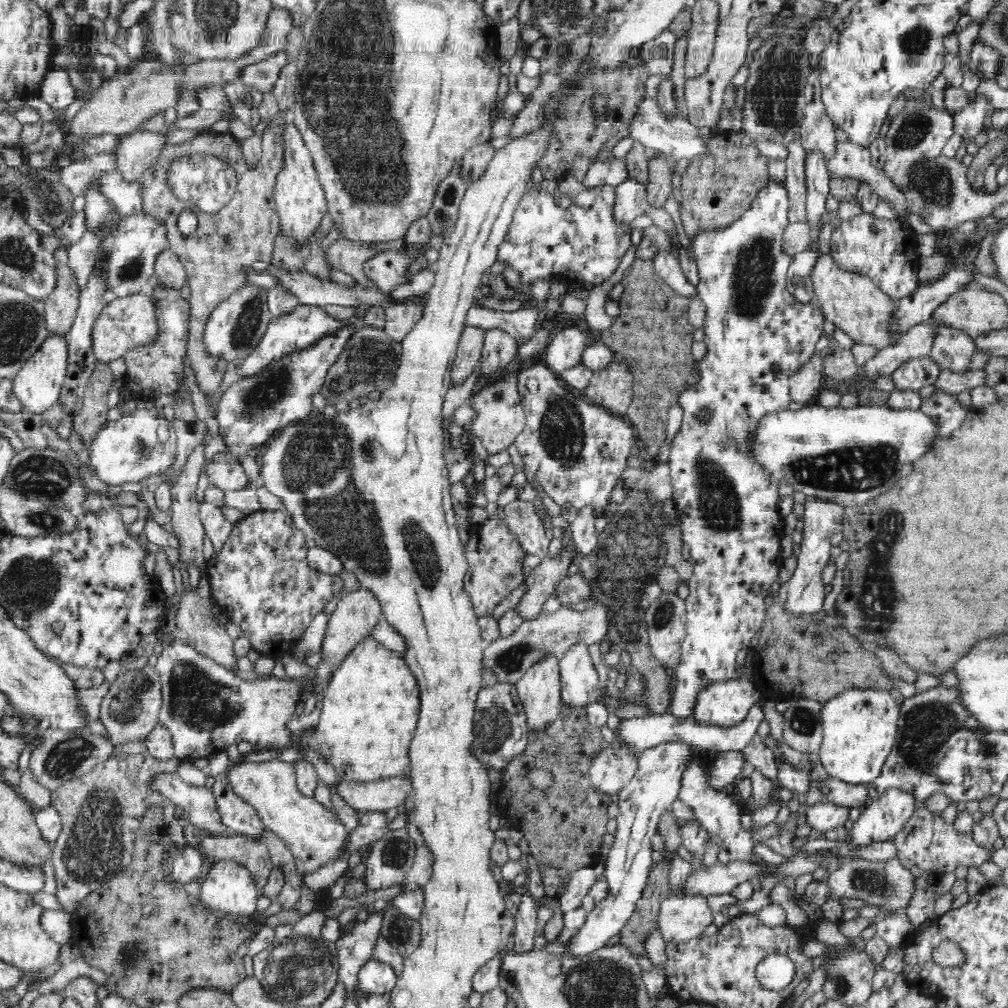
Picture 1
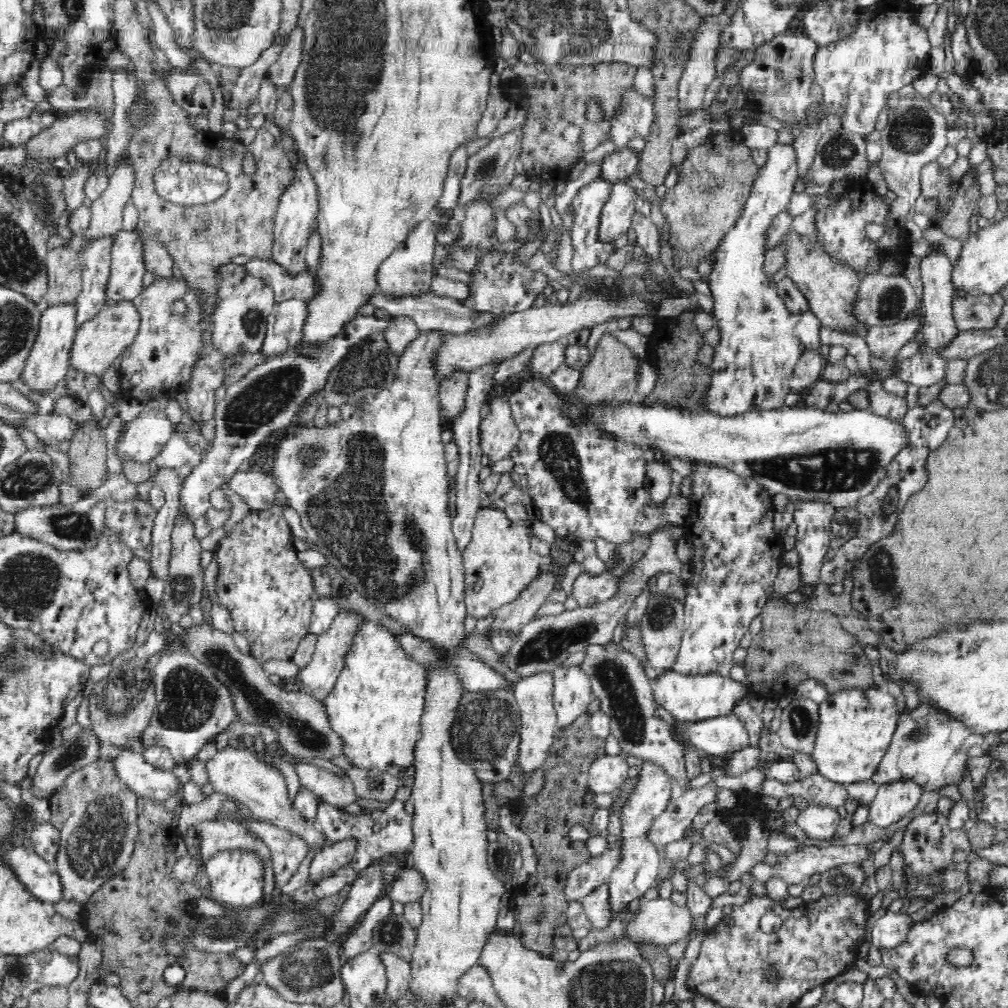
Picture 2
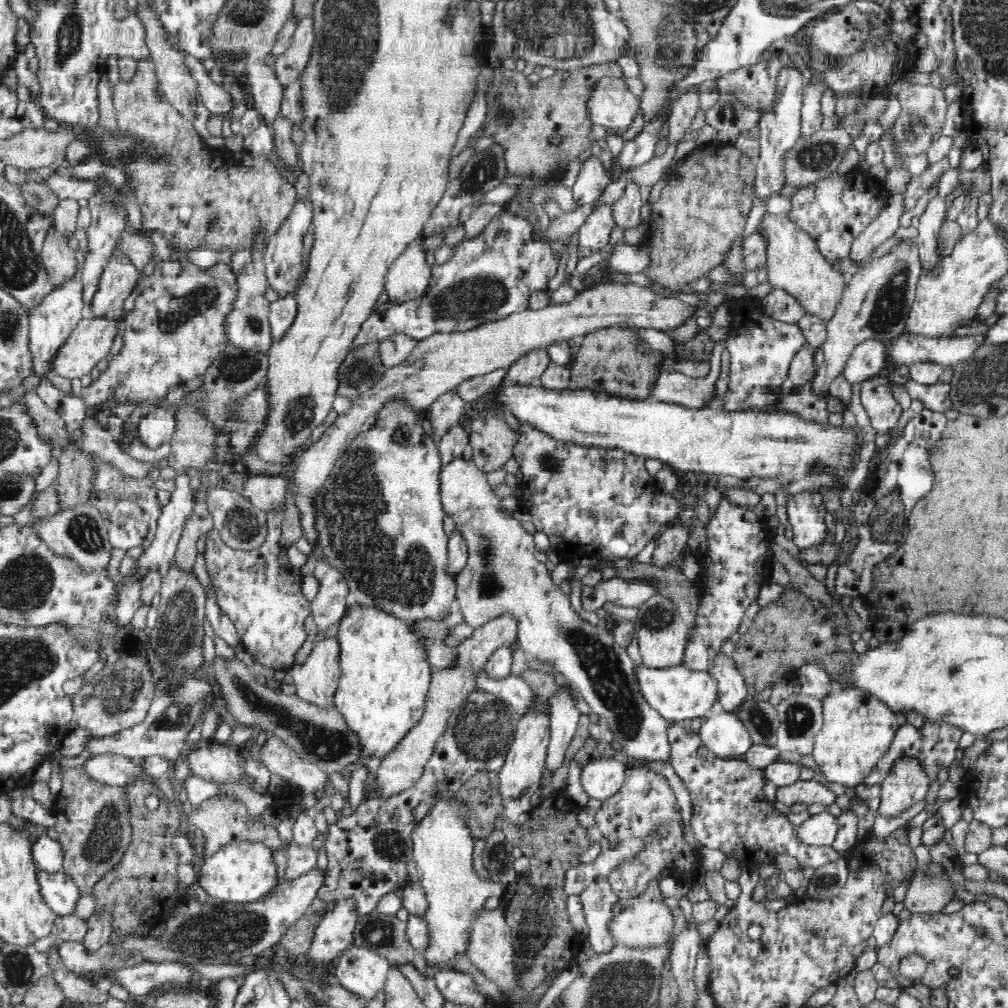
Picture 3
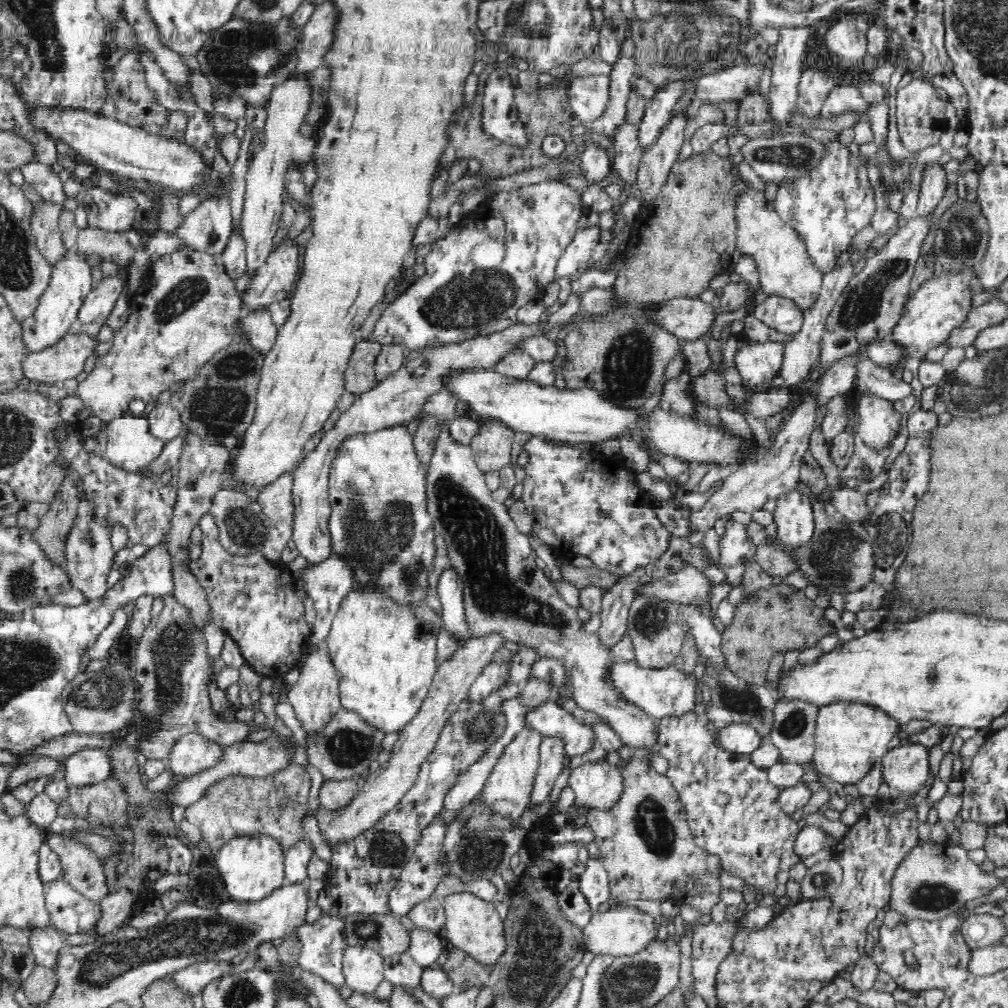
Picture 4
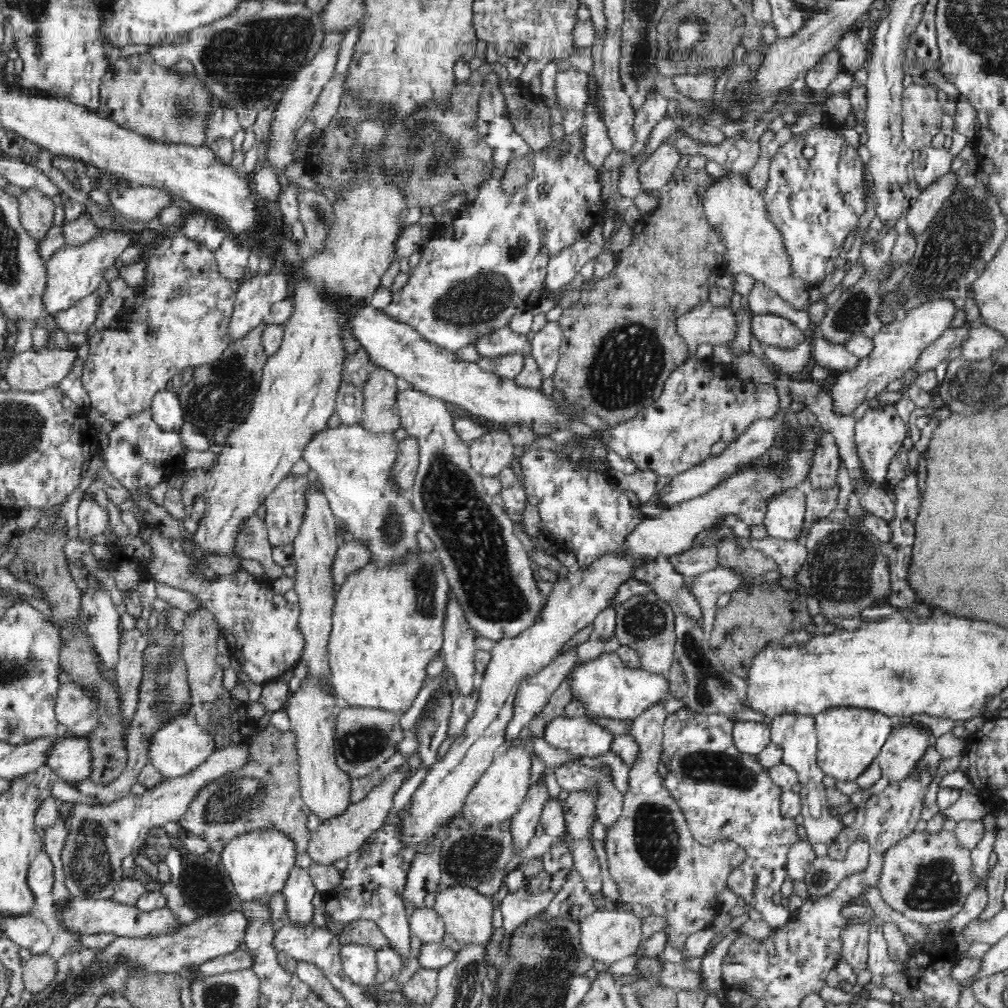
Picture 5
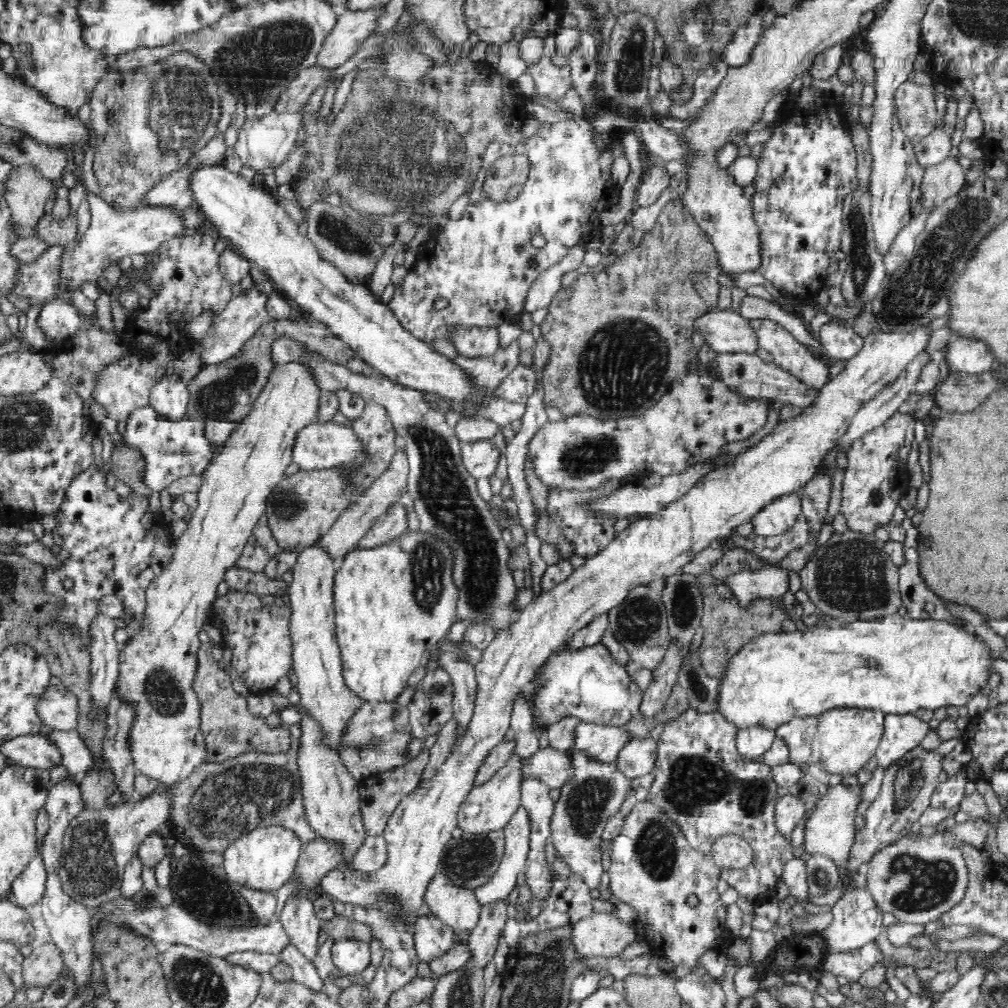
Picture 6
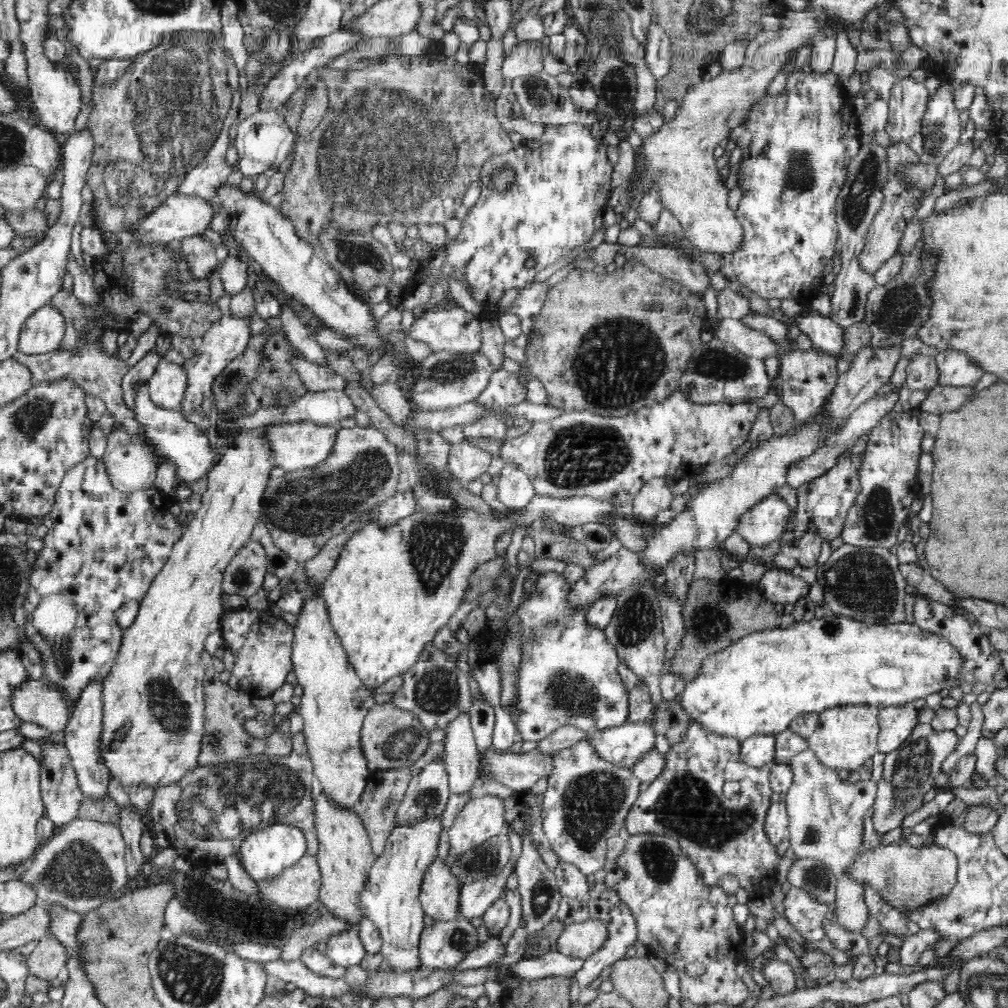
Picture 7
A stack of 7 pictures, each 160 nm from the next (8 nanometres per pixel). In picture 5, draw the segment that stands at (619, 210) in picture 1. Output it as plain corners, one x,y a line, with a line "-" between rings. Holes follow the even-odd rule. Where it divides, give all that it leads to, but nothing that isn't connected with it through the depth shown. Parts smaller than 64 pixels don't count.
583,239
562,249
558,256
550,258
545,280
546,292
554,292
569,284
578,275
580,268
588,264
588,260
600,254
600,247
598,244

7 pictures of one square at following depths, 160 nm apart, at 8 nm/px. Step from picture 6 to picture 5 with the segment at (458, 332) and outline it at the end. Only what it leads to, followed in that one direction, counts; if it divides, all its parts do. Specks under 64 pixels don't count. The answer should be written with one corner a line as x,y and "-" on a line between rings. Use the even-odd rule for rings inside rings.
506,326
488,332
485,337
478,338
475,345
483,357
502,357
517,353
532,353
533,343
526,334
518,334

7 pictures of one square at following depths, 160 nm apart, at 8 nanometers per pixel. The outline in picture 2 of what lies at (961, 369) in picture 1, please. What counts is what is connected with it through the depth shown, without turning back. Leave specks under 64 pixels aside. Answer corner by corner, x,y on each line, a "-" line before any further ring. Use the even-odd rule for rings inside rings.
935,244
934,250
926,254
917,262
920,281
922,282
922,296
920,307
923,314
922,334
924,338
923,351
936,355
942,355
950,344
956,340
959,331
953,317
952,301
955,293
953,281
953,265
950,259
942,251
939,244

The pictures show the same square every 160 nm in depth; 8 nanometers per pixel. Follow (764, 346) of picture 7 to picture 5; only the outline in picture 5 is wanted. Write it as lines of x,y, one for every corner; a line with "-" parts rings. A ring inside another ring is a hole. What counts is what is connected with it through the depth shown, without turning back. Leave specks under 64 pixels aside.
710,300
684,310
674,321
676,332
684,339
684,343
691,351
700,344
726,347
736,334
734,311
729,308
714,306

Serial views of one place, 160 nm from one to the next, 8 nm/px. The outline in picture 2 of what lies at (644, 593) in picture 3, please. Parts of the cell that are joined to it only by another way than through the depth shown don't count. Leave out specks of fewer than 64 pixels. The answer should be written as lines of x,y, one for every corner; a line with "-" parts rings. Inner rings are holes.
583,571
580,576
576,576
571,594
580,607
589,607
611,599
617,588
618,578
608,571
599,575
590,575

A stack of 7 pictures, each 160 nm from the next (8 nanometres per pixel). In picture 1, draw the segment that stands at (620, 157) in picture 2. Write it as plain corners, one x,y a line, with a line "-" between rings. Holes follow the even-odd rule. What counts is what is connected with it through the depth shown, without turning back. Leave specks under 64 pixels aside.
612,156
603,162
591,162
582,184
586,189
597,186
618,186
628,179
625,160

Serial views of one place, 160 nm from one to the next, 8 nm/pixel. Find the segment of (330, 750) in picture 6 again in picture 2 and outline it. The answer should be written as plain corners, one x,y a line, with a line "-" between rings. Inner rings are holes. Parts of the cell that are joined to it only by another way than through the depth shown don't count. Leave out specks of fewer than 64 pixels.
339,608
328,631
317,637
312,662
306,664
304,668
300,667
300,676
297,678
302,682
302,692
320,701
327,697
327,694
336,684
338,675
344,666
346,654
348,654
350,646
353,645
354,639
356,639
358,632
362,629
364,622
366,622
366,618
362,614
358,614
356,610

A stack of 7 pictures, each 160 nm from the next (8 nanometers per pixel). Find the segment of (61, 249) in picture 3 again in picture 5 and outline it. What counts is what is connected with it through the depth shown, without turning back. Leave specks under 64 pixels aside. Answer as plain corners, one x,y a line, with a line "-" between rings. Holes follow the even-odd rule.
24,189
17,197
22,226
37,240
42,241
54,226
54,202
34,189

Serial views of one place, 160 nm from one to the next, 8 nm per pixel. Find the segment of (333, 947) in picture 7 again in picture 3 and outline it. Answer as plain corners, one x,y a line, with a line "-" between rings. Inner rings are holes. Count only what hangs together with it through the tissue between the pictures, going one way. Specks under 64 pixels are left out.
351,945
339,954
331,973
333,980
367,1002
385,987
389,964
373,950

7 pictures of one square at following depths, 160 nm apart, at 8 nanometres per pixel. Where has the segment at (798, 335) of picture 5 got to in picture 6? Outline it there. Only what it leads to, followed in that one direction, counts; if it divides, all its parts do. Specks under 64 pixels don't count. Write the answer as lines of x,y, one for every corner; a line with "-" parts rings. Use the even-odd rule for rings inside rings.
752,319
749,325
757,335
759,346
767,350
775,364
817,390
829,381
825,360
814,356
809,347
798,342
780,323

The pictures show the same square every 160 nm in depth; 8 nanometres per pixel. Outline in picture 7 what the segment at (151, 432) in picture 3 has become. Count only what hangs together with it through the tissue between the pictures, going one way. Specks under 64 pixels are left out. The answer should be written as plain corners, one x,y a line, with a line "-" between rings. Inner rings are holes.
162,358
152,378
147,381
151,401
165,410
179,411
187,390
187,375
180,364

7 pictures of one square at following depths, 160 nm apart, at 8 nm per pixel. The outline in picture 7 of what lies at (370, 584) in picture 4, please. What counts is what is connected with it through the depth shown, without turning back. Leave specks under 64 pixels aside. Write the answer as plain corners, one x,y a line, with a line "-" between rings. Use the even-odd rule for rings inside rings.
307,421
286,423
270,430
270,442
273,443
273,454
276,466
288,471
314,468
332,454
339,427
319,426

